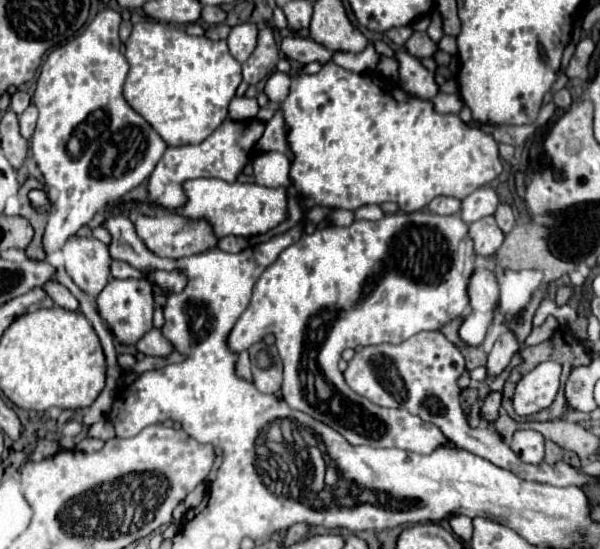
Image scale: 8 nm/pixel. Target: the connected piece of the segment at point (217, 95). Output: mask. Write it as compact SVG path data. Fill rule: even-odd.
M137 22L125 44L129 74L123 86L125 102L143 116L167 146L201 144L225 118L229 102L241 84L241 64L229 54L227 40L209 40L207 36L189 36L177 26L159 22Z

